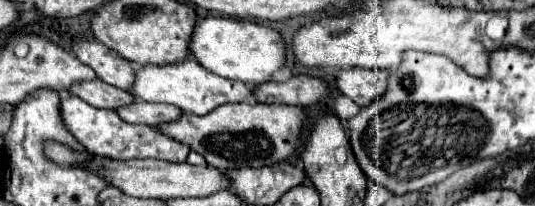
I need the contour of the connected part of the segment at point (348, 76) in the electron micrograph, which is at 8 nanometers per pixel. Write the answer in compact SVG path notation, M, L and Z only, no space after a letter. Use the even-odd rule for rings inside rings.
M341 69L337 71L337 89L355 101L359 107L367 107L373 97L379 97L387 87L387 73L373 69Z

